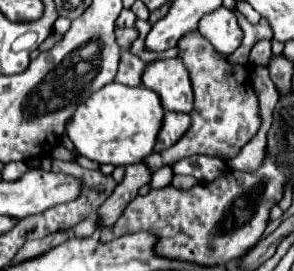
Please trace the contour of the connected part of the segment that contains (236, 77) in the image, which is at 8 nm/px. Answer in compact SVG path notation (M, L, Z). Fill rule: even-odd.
M197 30L183 36L177 48L181 62L191 74L191 84L195 92L195 106L191 110L193 124L175 146L163 152L153 152L147 156L147 160L143 160L151 174L163 166L173 166L175 162L195 154L231 160L259 132L263 124L259 116L259 98L251 82L251 64L231 62L227 54L219 54Z

